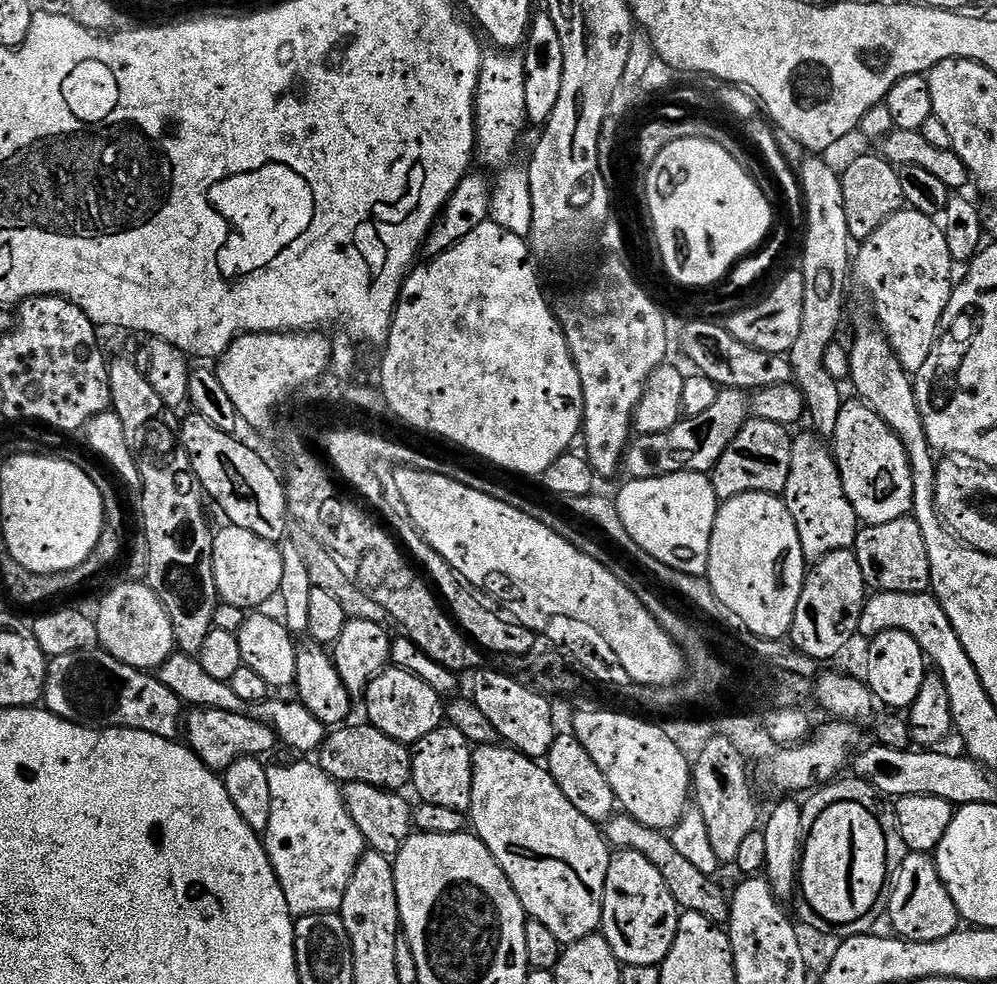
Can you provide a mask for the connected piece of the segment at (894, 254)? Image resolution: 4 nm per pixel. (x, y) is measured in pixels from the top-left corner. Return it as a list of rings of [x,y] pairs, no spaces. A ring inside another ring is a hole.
[[[901,210],[891,216],[874,234],[870,234],[870,238],[863,241],[859,248],[860,253],[857,251],[854,256],[854,280],[872,295],[872,304],[876,307],[874,316],[879,327],[905,371],[915,374],[922,369],[923,363],[930,355],[931,347],[938,339],[938,333],[942,328],[940,319],[954,289],[954,279],[952,280],[954,263],[946,244],[944,229],[931,216]]]

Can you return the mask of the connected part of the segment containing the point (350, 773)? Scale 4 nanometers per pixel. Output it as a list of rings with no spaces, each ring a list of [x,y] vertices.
[[[369,723],[362,724],[352,728],[344,726],[327,735],[318,752],[318,766],[338,784],[360,784],[384,791],[403,791],[402,788],[411,783],[412,777],[409,749]]]

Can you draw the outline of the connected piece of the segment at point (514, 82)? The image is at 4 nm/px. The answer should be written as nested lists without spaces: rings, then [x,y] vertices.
[[[492,50],[480,61],[480,81],[476,87],[476,150],[475,155],[488,168],[504,168],[494,176],[494,187],[490,192],[491,223],[502,226],[509,237],[522,236],[528,238],[531,234],[531,220],[534,210],[531,209],[531,190],[528,173],[522,167],[508,168],[516,156],[516,147],[520,144],[520,135],[528,124],[526,114],[526,74],[524,73],[524,57],[520,54],[501,54]]]

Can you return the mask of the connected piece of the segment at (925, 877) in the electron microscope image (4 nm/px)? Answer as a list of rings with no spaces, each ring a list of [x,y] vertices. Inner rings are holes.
[[[908,852],[900,864],[900,873],[890,884],[892,897],[888,900],[888,920],[897,937],[914,942],[934,942],[946,938],[961,927],[960,911],[954,906],[950,894],[936,870],[936,861],[922,852]]]

